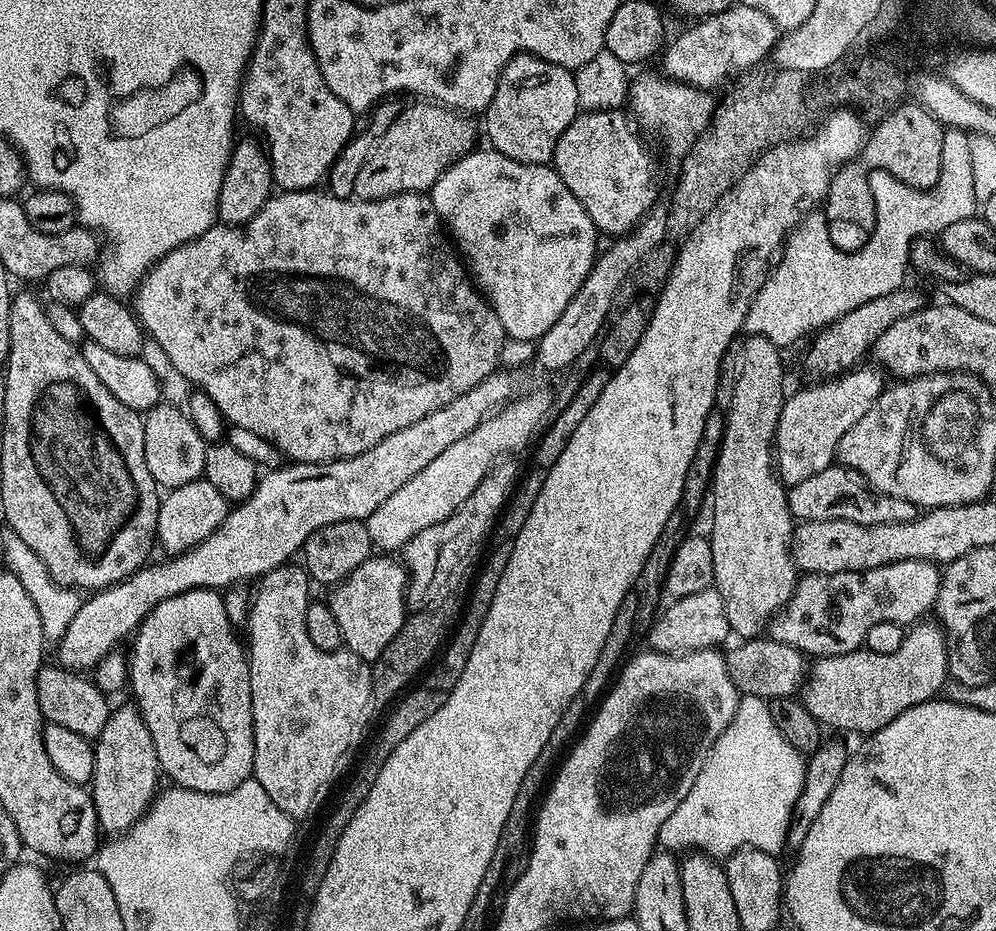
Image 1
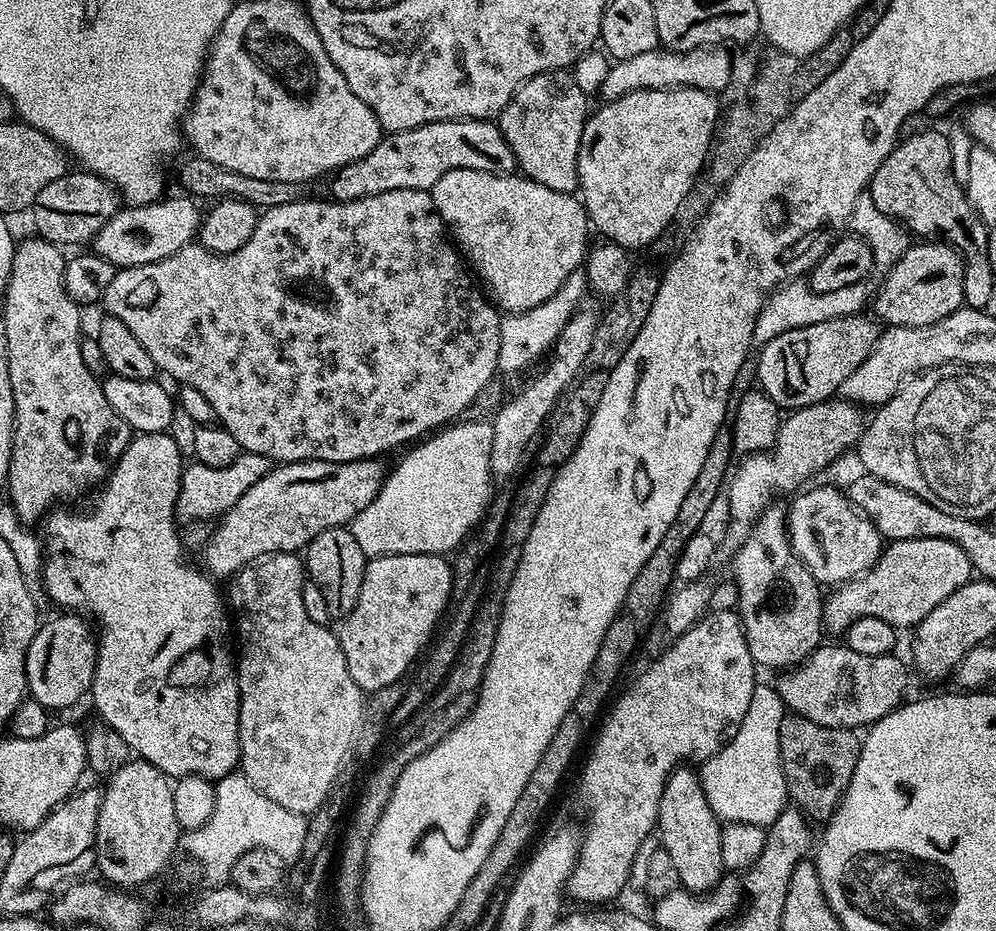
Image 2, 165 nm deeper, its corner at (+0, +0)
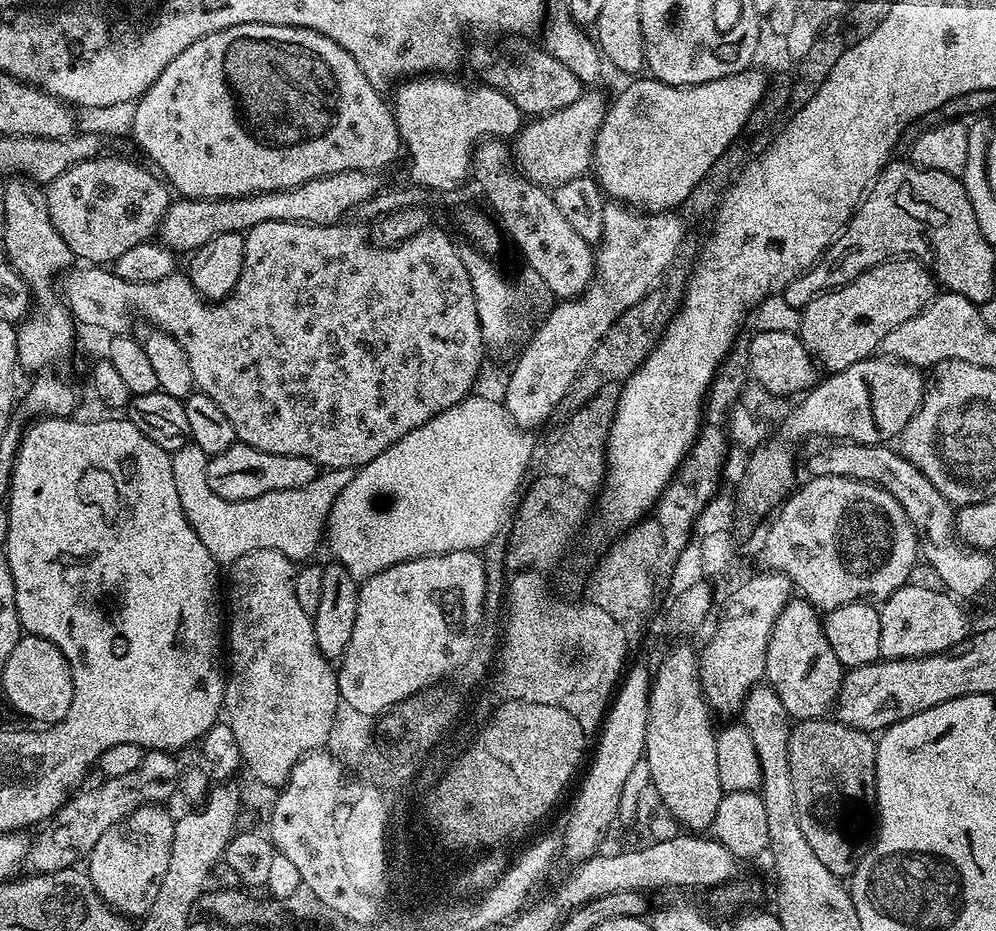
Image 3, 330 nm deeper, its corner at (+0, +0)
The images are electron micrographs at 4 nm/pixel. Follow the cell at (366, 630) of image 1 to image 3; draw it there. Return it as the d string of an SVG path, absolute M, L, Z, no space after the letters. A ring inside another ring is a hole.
M479 551L475 552L443 552L437 556L423 556L422 558L414 558L413 560L407 560L406 562L398 562L394 566L389 568L384 568L378 574L374 574L369 580L363 581L359 585L356 601L358 602L358 614L354 614L354 634L350 634L350 642L346 646L344 655L339 657L338 660L338 671L336 673L336 681L340 687L340 699L345 705L353 707L354 710L361 711L362 714L366 714L370 717L376 718L381 714L388 711L395 705L397 700L401 698L410 698L415 692L419 692L422 687L428 685L433 685L434 675L440 679L441 682L446 682L452 679L456 682L472 682L477 678L475 676L480 676L490 664L490 652L485 648L492 649L496 644L496 634L493 634L494 629L496 631L500 626L500 613L504 604L503 595L498 594L487 594L488 592L488 572L484 569L484 560ZM500 610L500 613L498 614ZM459 624L461 629L460 632L455 633L452 631L452 626ZM446 638L454 638L451 643L451 647L445 647ZM471 648L476 648L472 651ZM426 656L437 656L439 661L437 664L426 664ZM488 664L488 665L487 665ZM452 677L453 678L450 678Z

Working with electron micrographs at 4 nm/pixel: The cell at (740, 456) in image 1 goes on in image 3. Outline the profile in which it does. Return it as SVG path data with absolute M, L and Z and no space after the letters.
M792 598L782 614L774 622L774 630L770 634L770 646L766 646L766 677L767 687L772 688L782 698L782 706L786 706L789 717L793 721L819 720L833 711L836 698L840 695L840 686L844 682L844 665L838 662L834 650L830 650L830 642L826 642L826 634L822 616L803 598Z

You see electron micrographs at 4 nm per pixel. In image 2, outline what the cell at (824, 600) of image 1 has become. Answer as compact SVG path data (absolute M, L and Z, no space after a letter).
M942 538L893 540L881 551L873 568L827 593L823 627L843 634L858 618L882 618L897 630L915 629L934 606L946 601L973 576L970 558L954 542Z

